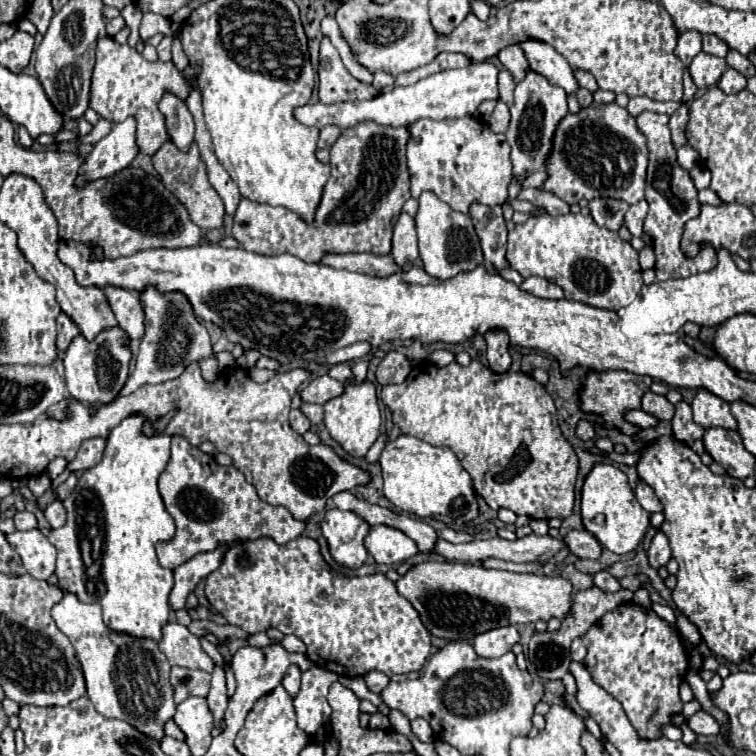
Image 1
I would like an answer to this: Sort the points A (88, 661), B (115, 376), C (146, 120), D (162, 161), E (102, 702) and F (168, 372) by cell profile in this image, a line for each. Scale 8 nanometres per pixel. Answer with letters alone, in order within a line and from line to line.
A E
B
C
D
F

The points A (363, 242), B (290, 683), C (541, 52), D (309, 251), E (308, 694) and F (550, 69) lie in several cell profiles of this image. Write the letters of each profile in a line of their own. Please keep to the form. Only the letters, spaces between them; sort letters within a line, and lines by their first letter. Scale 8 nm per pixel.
A D
B
C F
E

